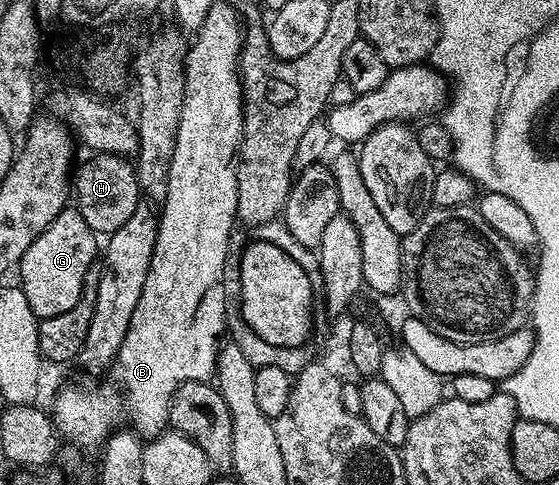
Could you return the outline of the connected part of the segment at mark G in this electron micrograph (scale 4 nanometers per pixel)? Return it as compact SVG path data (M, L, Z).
M66 208L51 220L51 224L27 248L19 263L19 287L26 294L27 303L37 319L59 316L81 299L83 276L99 258L99 238L75 208Z

